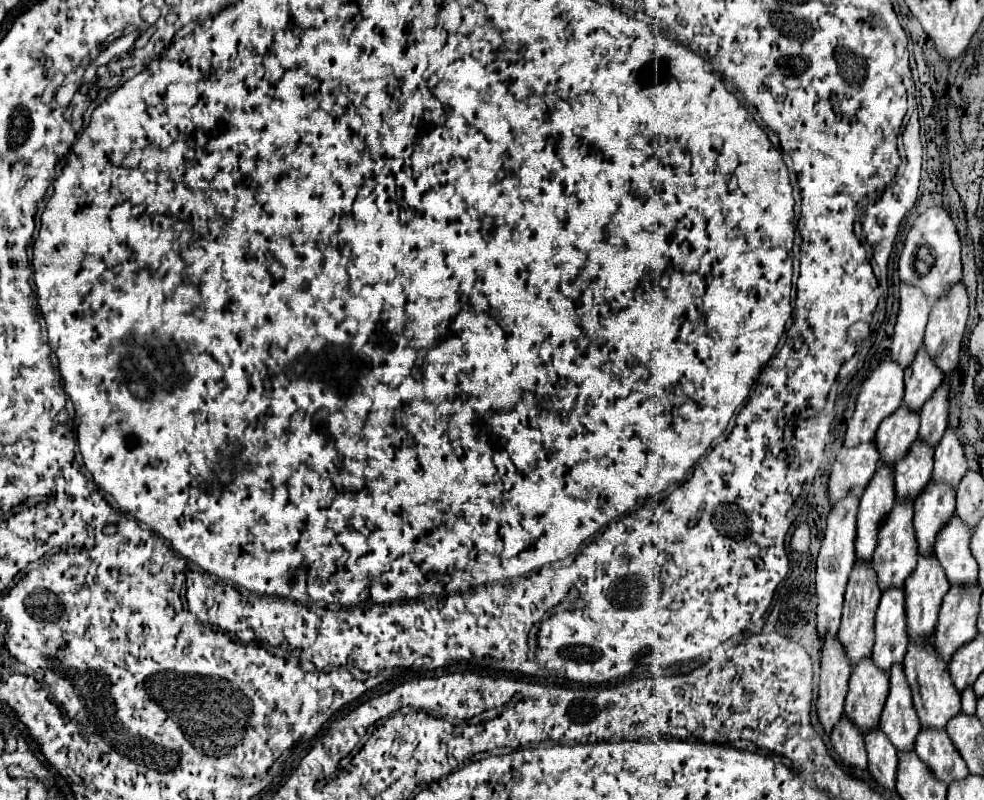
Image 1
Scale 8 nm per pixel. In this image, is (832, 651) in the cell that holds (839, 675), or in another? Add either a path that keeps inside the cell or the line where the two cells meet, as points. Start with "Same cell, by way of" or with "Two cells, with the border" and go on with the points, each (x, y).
Same cell, by way of (835, 665)

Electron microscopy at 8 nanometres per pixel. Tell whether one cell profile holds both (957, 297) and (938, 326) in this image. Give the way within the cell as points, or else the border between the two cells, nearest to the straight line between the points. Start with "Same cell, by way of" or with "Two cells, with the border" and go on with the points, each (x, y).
Same cell, by way of (953, 315)

